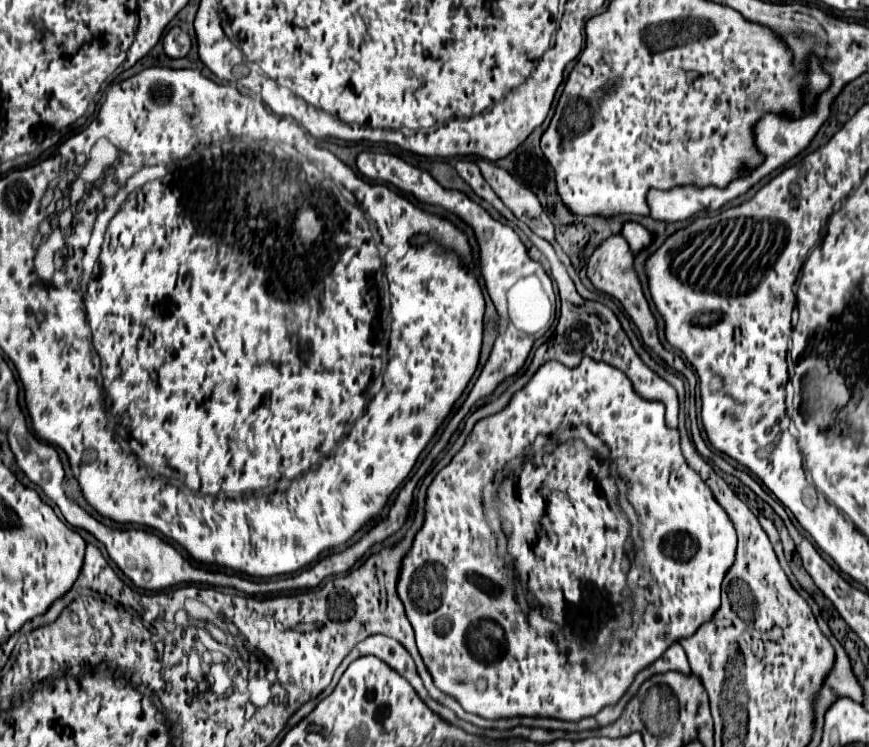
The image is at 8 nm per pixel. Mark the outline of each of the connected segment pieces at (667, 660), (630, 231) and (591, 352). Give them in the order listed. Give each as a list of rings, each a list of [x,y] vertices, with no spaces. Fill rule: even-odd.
[[[673,644],[673,646],[657,660],[657,664],[649,666],[647,670],[643,670],[643,672],[637,676],[635,684],[641,684],[641,678],[643,678],[643,680],[649,680],[651,676],[663,674],[663,672],[667,672],[667,670],[679,670],[679,672],[685,672],[687,676],[691,674],[691,668],[689,668],[685,650],[683,650],[679,644]]]
[[[627,222],[621,234],[623,234],[623,238],[629,242],[629,246],[631,246],[631,250],[633,250],[635,254],[639,254],[645,246],[651,246],[651,242],[653,242],[653,234],[651,234],[649,230],[645,230],[645,228],[643,228],[641,224],[637,224],[637,222]]]
[[[459,160],[459,162],[455,164],[455,168],[457,168],[459,176],[473,188],[473,192],[475,192],[477,196],[481,196],[481,198],[483,198],[485,202],[489,202],[499,214],[503,214],[509,222],[513,222],[517,228],[521,228],[521,230],[529,236],[529,240],[539,248],[539,252],[545,254],[545,258],[547,258],[549,264],[551,264],[551,276],[555,278],[557,286],[559,286],[559,298],[561,298],[561,316],[559,316],[559,322],[557,322],[557,326],[555,326],[553,336],[551,336],[545,344],[541,344],[541,346],[535,350],[529,368],[527,368],[527,370],[525,370],[525,372],[523,372],[523,374],[521,374],[501,396],[491,398],[487,404],[479,406],[473,414],[469,414],[467,424],[471,426],[471,424],[475,424],[477,420],[481,420],[481,418],[485,418],[485,416],[491,416],[491,414],[503,410],[503,408],[509,404],[513,392],[521,390],[521,388],[529,382],[529,378],[537,372],[537,368],[539,368],[541,364],[545,364],[545,362],[549,362],[549,360],[557,360],[557,362],[561,362],[561,364],[573,368],[573,366],[577,366],[577,364],[581,362],[583,356],[591,356],[593,360],[601,360],[601,362],[607,362],[607,364],[611,364],[611,366],[615,366],[615,368],[621,368],[621,370],[629,376],[629,380],[633,382],[633,386],[637,388],[637,392],[641,392],[643,398],[647,398],[647,400],[661,400],[661,402],[665,404],[665,408],[667,408],[667,416],[665,416],[665,418],[667,418],[667,426],[669,426],[669,428],[677,428],[679,398],[677,398],[675,388],[673,388],[669,382],[665,382],[663,378],[659,378],[659,376],[639,358],[639,354],[633,350],[633,346],[631,346],[627,334],[623,332],[623,328],[621,328],[617,316],[613,314],[613,310],[611,310],[609,306],[601,304],[601,302],[583,300],[583,298],[579,296],[579,292],[577,292],[577,288],[575,288],[575,284],[573,284],[573,280],[571,280],[569,274],[567,274],[567,268],[565,268],[565,266],[561,264],[561,260],[557,258],[553,246],[551,246],[549,242],[545,242],[543,238],[535,236],[523,222],[519,222],[519,220],[511,214],[511,210],[497,198],[497,194],[495,194],[495,192],[491,190],[491,186],[485,182],[485,178],[481,176],[481,170],[477,168],[475,162],[471,162],[471,160]]]

